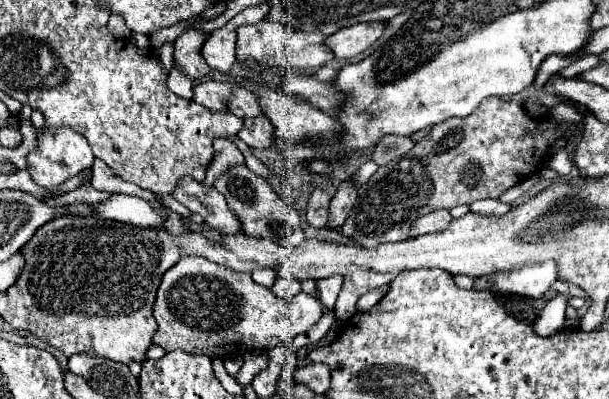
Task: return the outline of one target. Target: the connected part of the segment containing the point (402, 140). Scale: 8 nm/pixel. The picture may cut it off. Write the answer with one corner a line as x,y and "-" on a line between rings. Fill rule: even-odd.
387,135
373,147
373,161
377,165
387,165
389,161
407,155
413,149
413,141
409,137
399,135

